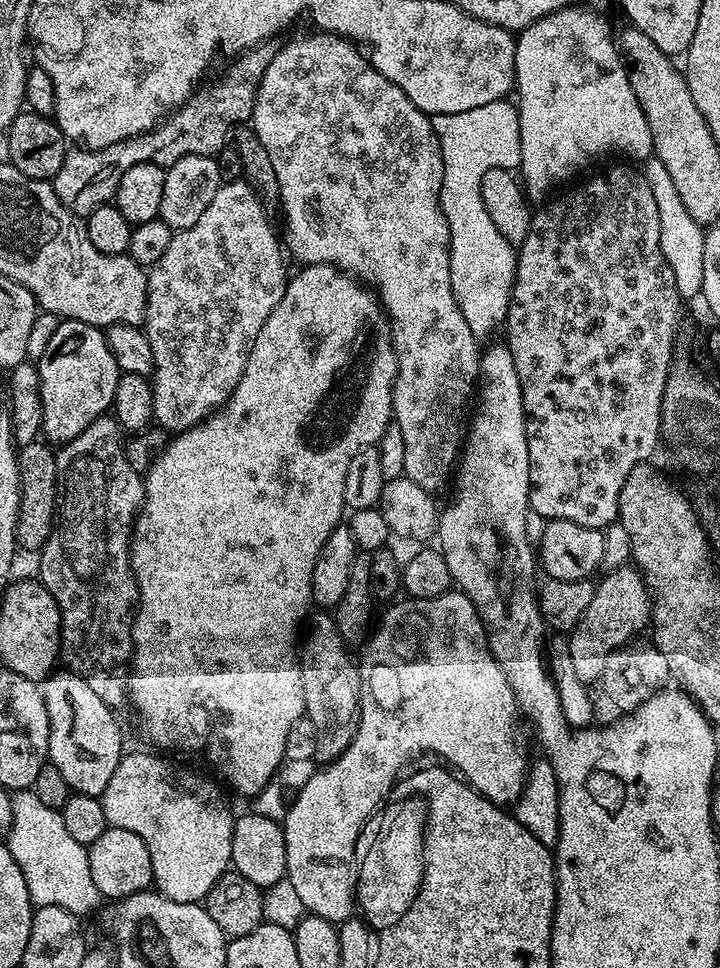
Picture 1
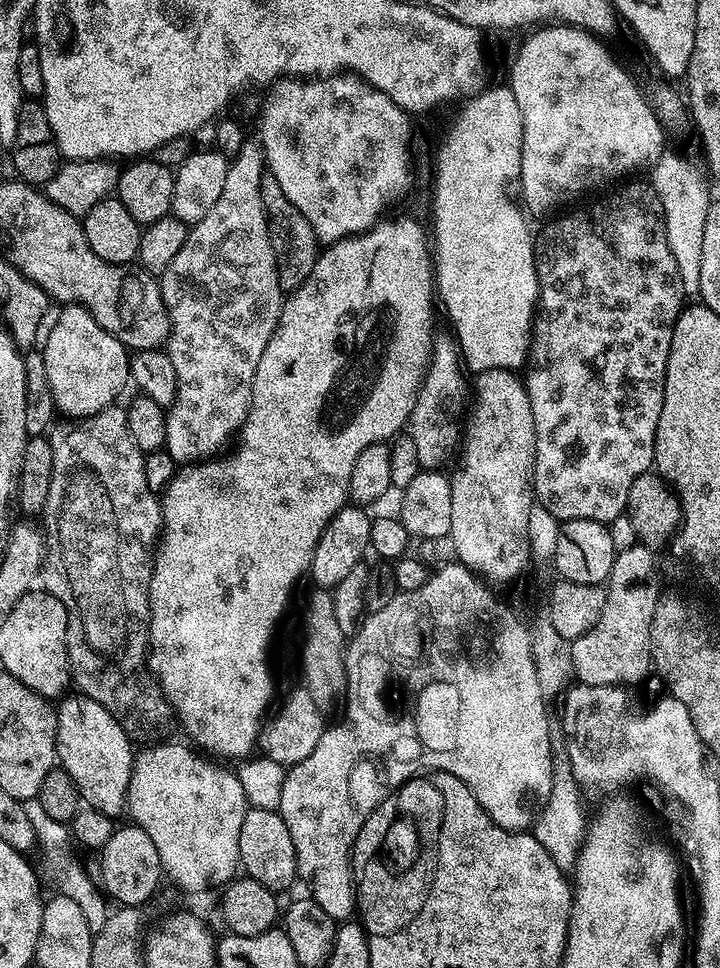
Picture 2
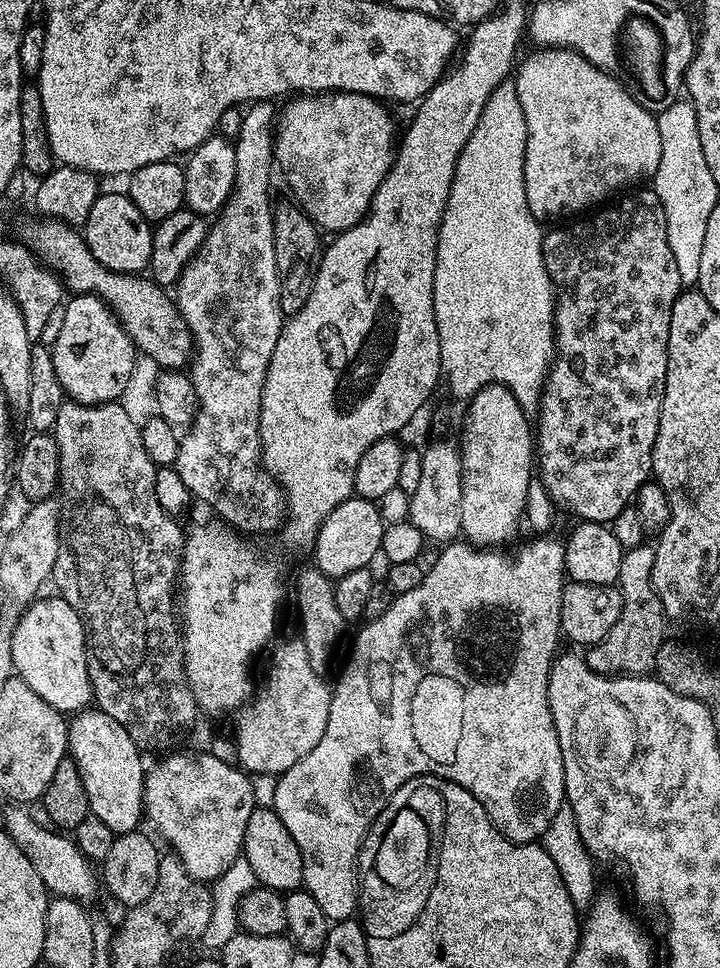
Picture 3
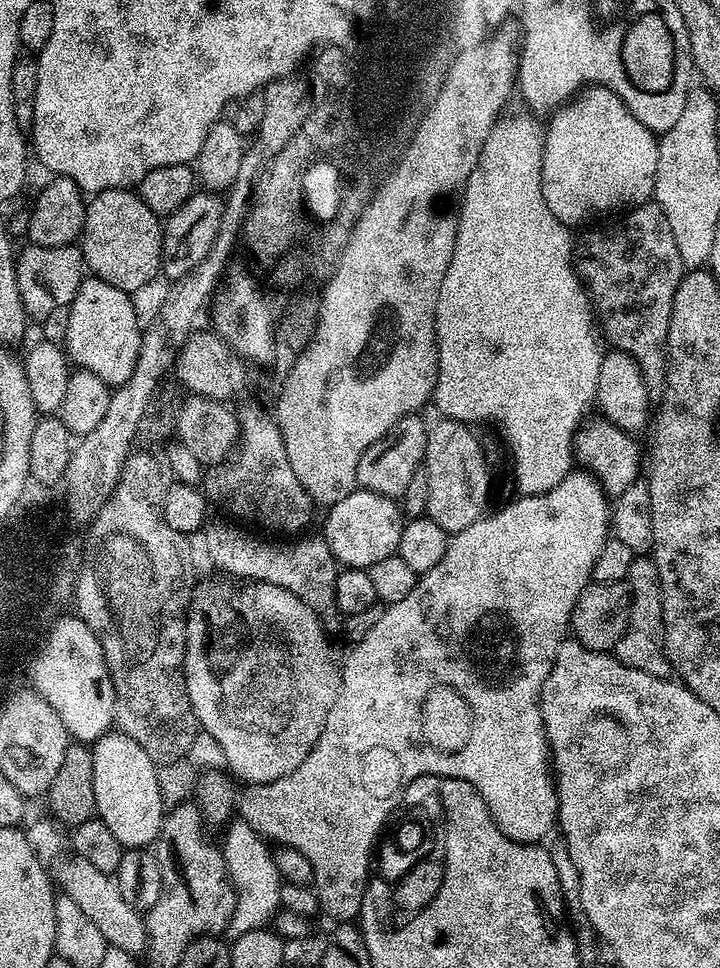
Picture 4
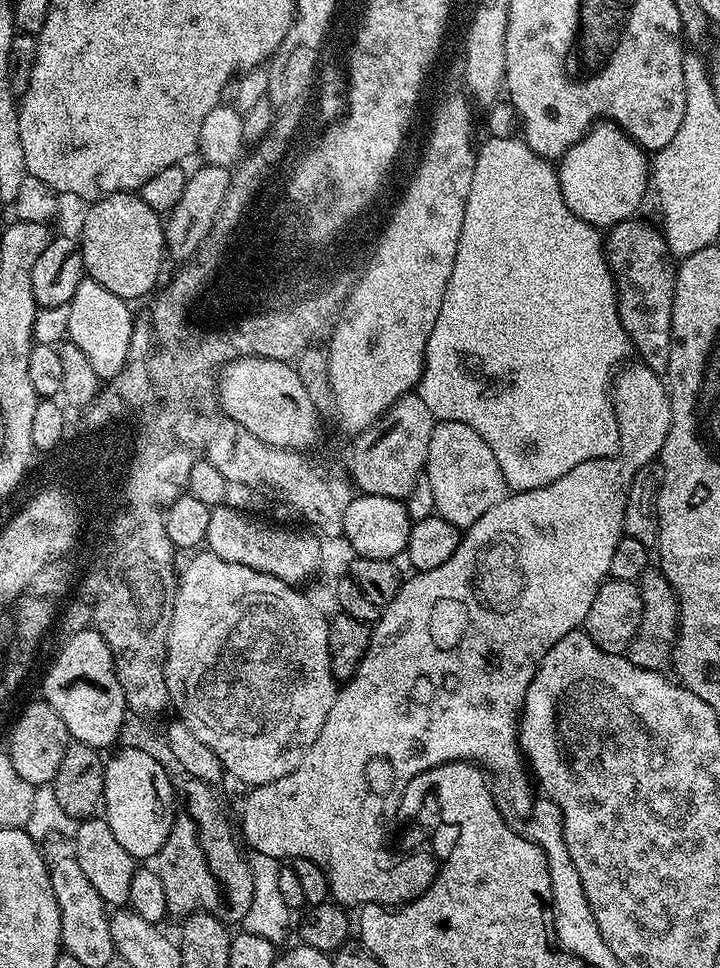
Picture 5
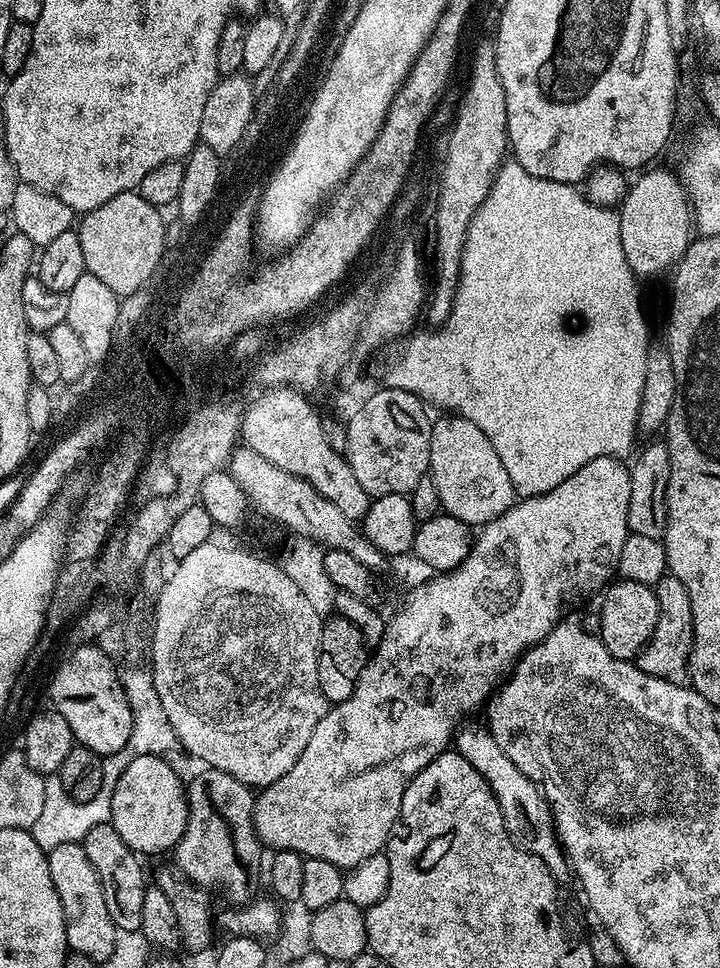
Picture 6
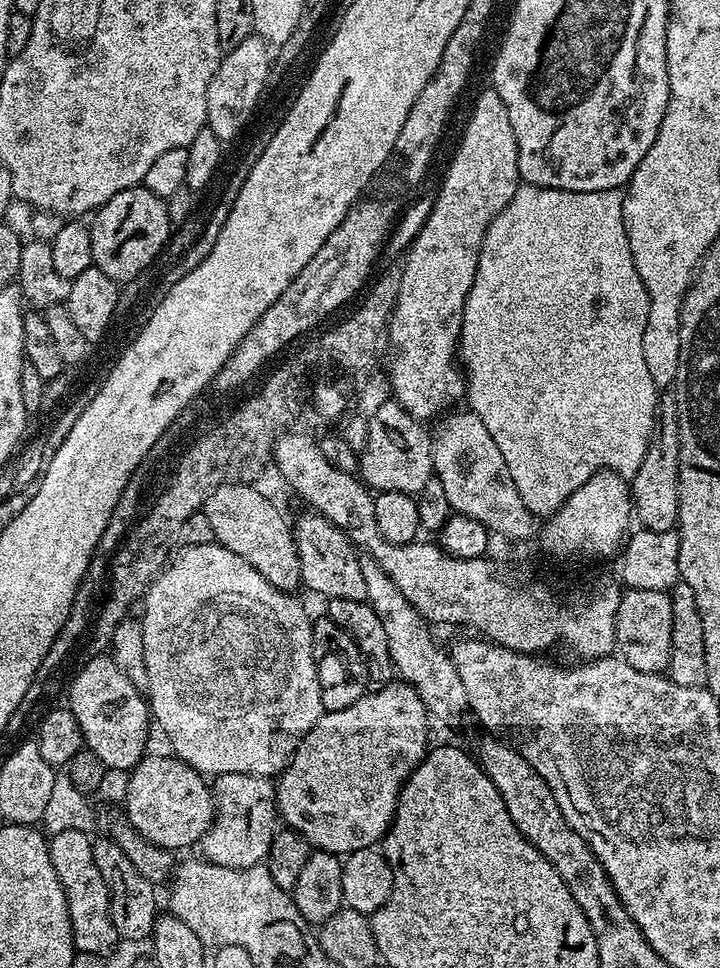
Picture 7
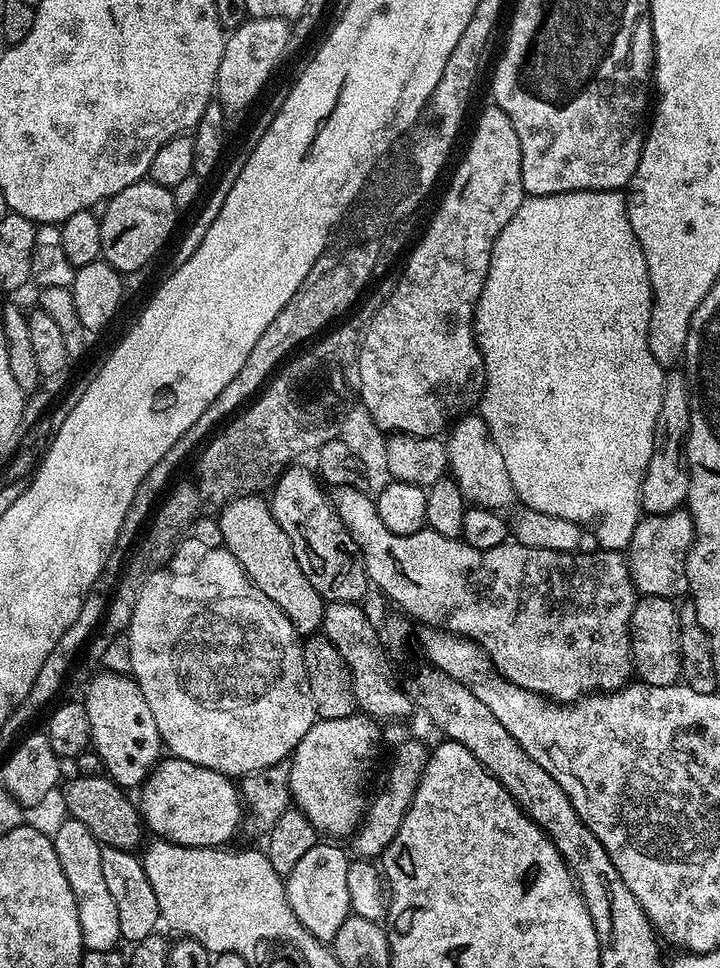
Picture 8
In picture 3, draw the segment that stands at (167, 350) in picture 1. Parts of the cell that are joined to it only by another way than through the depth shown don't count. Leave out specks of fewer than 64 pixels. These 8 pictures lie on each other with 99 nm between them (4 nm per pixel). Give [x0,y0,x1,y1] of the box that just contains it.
[174,100,288,534]

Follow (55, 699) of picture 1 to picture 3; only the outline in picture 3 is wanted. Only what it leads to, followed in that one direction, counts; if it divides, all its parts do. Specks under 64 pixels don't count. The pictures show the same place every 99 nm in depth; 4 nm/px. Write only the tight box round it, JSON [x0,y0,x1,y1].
[68,706,146,834]

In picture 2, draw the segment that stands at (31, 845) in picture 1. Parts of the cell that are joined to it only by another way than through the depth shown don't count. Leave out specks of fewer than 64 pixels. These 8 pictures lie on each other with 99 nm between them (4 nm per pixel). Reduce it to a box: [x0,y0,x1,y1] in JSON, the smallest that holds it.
[24,799,110,933]

